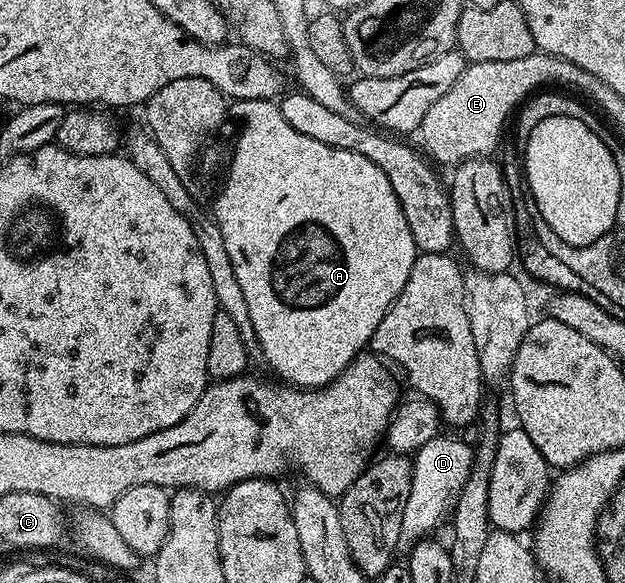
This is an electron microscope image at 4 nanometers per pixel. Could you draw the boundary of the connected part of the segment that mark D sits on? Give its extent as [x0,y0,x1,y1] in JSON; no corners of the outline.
[400,435,474,547]

